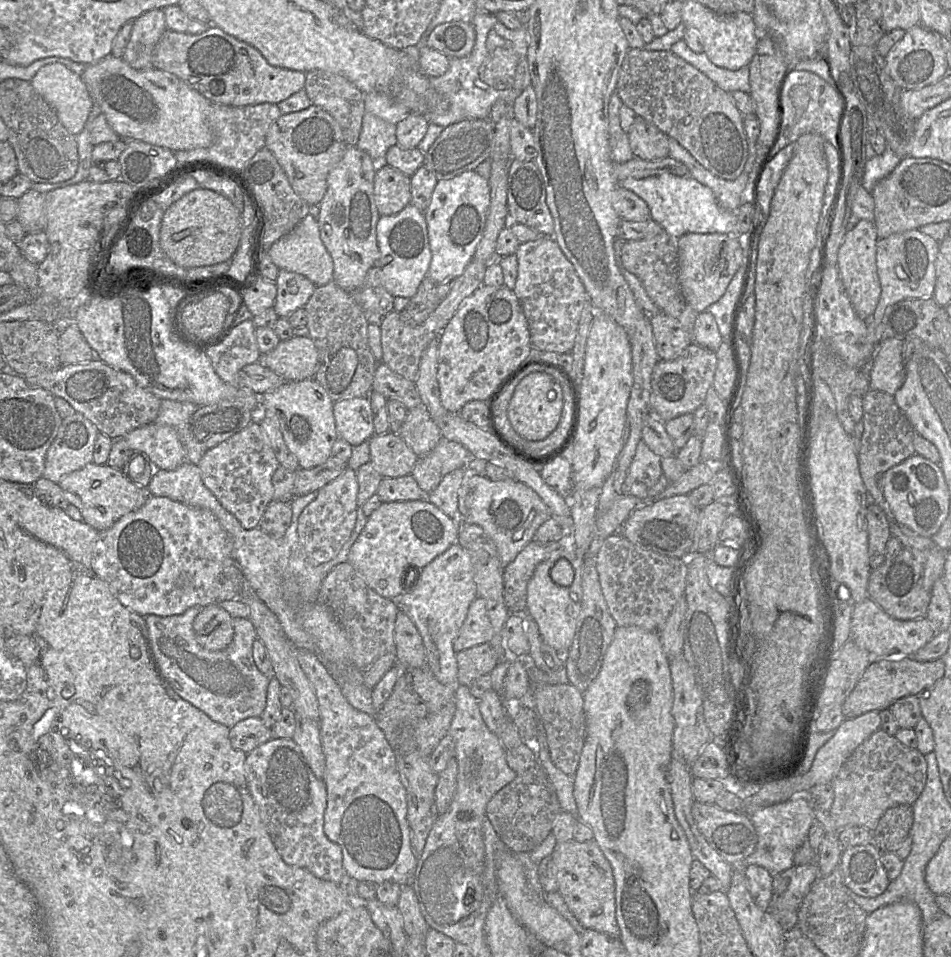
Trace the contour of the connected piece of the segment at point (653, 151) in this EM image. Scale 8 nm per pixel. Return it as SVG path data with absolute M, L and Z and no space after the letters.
M636 116L627 135L634 157L657 160L669 155L669 137L640 116Z

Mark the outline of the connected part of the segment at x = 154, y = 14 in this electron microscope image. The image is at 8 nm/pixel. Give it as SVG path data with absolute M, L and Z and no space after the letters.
M162 9L143 13L133 21L123 60L136 70L152 69L153 50L166 30L165 14Z

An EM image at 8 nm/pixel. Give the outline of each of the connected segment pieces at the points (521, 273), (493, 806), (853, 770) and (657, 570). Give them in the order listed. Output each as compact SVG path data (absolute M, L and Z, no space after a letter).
M553 237L521 243L515 253L518 263L516 284L512 290L522 307L534 350L571 353L577 336L578 325L588 295L573 265L565 257Z
M537 764L494 794L487 804L486 817L505 847L520 853L532 851L546 839L561 811L555 790L541 765Z
M878 729L856 748L832 780L834 798L830 817L838 829L859 826L874 831L887 809L914 804L923 791L926 778L924 755Z
M621 533L604 539L595 554L596 569L607 607L617 626L638 626L659 632L678 600L684 596L688 566L686 560L646 550L627 540Z

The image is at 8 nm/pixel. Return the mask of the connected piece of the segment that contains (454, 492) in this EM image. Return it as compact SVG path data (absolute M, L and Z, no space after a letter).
M458 468L443 476L435 490L427 499L453 519L459 519L458 490L469 473L466 468Z

